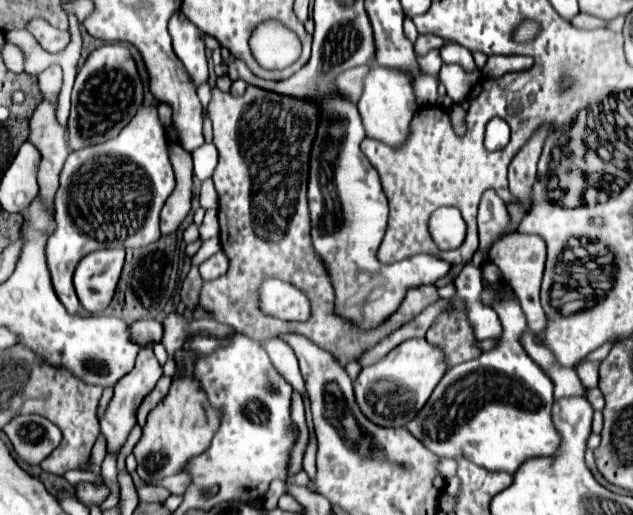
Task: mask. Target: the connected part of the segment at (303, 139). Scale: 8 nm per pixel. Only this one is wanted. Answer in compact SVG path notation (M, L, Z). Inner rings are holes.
M248 86L242 96L214 88L208 112L214 124L214 144L220 154L212 176L220 196L220 244L230 260L228 272L212 282L204 282L200 292L200 308L210 314L212 320L228 324L236 332L256 340L278 338L290 332L306 336L346 366L350 360L356 360L356 352L364 352L368 344L376 344L376 340L382 340L388 332L394 332L440 298L436 286L410 288L400 308L368 332L336 314L332 278L312 246L308 210L308 162L320 124L320 104L310 98L300 100L256 86ZM266 276L282 278L308 292L312 300L312 316L308 322L258 322L254 288L258 288Z

